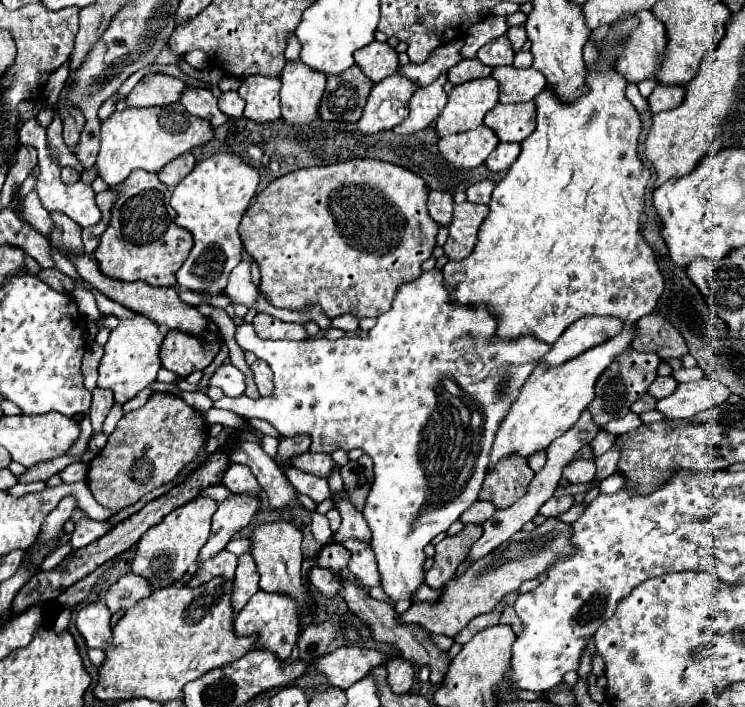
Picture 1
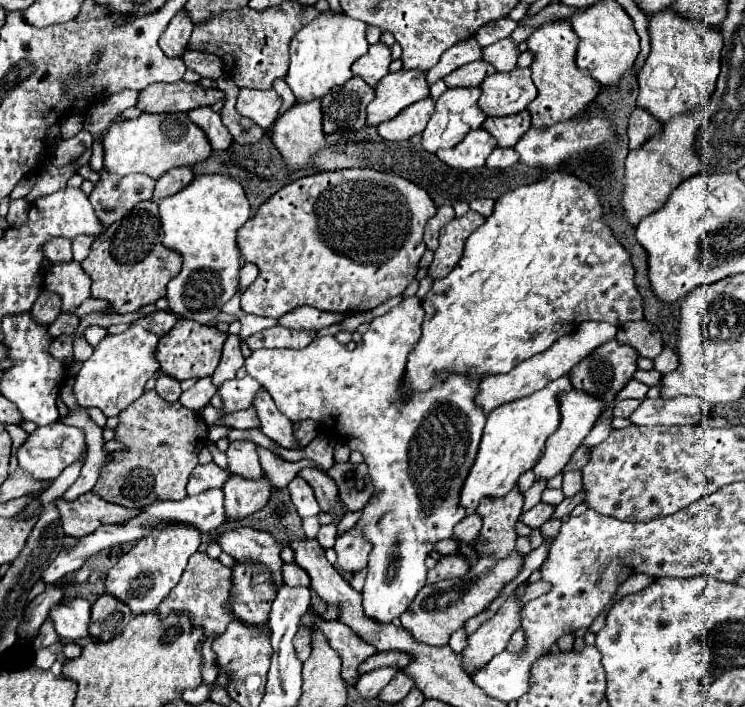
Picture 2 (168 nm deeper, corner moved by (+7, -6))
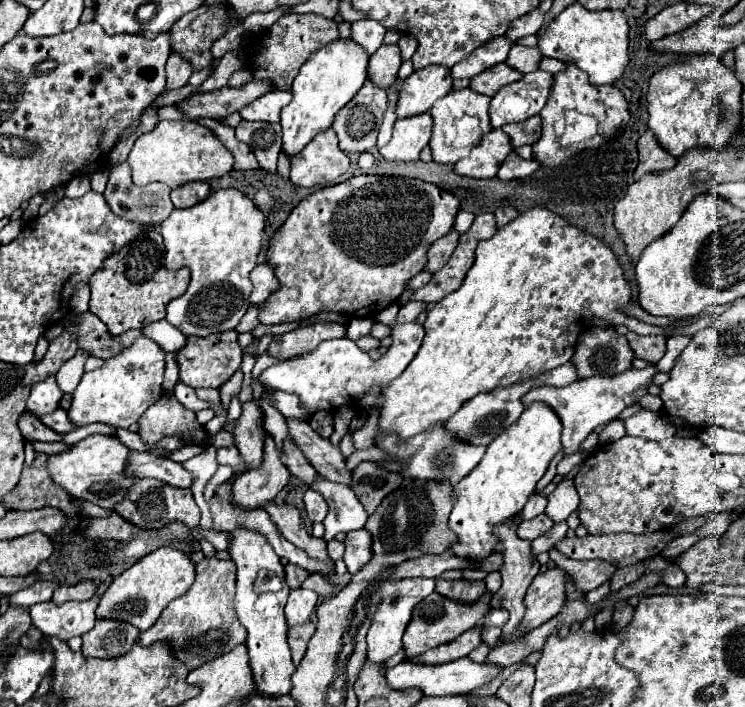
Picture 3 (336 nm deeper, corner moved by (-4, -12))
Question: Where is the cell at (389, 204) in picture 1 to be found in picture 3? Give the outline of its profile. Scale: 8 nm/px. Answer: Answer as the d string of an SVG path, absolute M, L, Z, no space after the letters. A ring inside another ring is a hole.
M361 174L361 176L353 176L345 182L339 182L335 186L327 186L327 188L321 188L321 190L309 194L305 200L301 200L291 210L291 214L287 216L283 226L273 234L273 238L267 246L267 264L273 266L275 276L279 280L279 288L273 290L271 296L263 302L263 308L259 308L259 322L261 324L299 322L299 320L309 318L317 312L339 312L339 314L347 314L347 316L367 316L367 318L377 316L383 308L397 302L397 298L405 292L407 282L425 268L429 246L453 228L457 210L459 210L459 198L455 198L453 194L437 188L435 184L429 184L429 182L423 182L423 180L413 180L413 178L395 178L395 176L367 176L367 174Z

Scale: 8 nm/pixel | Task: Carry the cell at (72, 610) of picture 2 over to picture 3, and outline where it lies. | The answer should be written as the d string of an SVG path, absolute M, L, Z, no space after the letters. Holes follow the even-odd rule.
M97 600L87 602L65 602L55 606L53 602L41 602L31 606L29 616L35 628L39 628L45 636L59 636L61 640L69 640L73 636L83 636L89 632L97 620L95 616Z

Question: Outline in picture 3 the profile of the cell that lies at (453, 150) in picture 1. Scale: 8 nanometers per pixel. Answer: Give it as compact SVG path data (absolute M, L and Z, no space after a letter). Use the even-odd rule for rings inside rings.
M491 130L471 150L471 154L455 164L455 172L469 178L493 178L511 152L511 140L503 130Z

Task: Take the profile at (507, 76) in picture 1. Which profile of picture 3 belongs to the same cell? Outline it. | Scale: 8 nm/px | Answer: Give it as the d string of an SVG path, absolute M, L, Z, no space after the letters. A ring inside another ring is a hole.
M535 70L519 82L503 86L491 100L489 118L493 128L519 123L539 114L551 90L551 74Z

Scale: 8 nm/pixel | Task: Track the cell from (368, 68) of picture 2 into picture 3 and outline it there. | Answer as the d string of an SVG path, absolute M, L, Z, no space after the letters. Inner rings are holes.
M381 46L369 60L369 78L375 86L387 90L391 88L391 84L395 84L399 66L399 46Z

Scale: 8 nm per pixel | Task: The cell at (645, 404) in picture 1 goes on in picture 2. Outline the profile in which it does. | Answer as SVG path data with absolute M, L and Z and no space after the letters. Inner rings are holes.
M626 399L620 400L614 404L614 410L612 410L612 416L628 418L638 406L642 404L642 400Z

